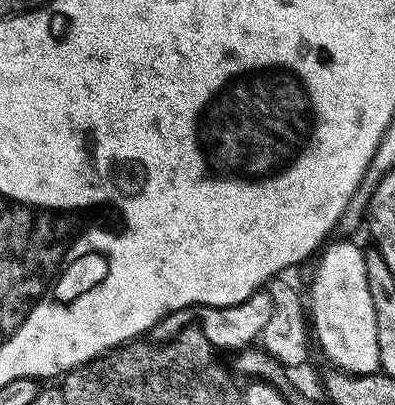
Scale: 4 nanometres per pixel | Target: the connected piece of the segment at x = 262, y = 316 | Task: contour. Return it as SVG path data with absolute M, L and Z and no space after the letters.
M260 290L251 298L247 298L247 302L243 302L239 306L179 310L153 328L151 340L155 344L168 344L169 341L180 338L188 328L194 327L205 335L207 342L211 342L213 348L220 350L222 353L233 352L232 354L240 354L252 349L256 345L253 343L256 340L258 343L264 337L267 330L267 322L271 322L272 309L273 300L268 291Z

